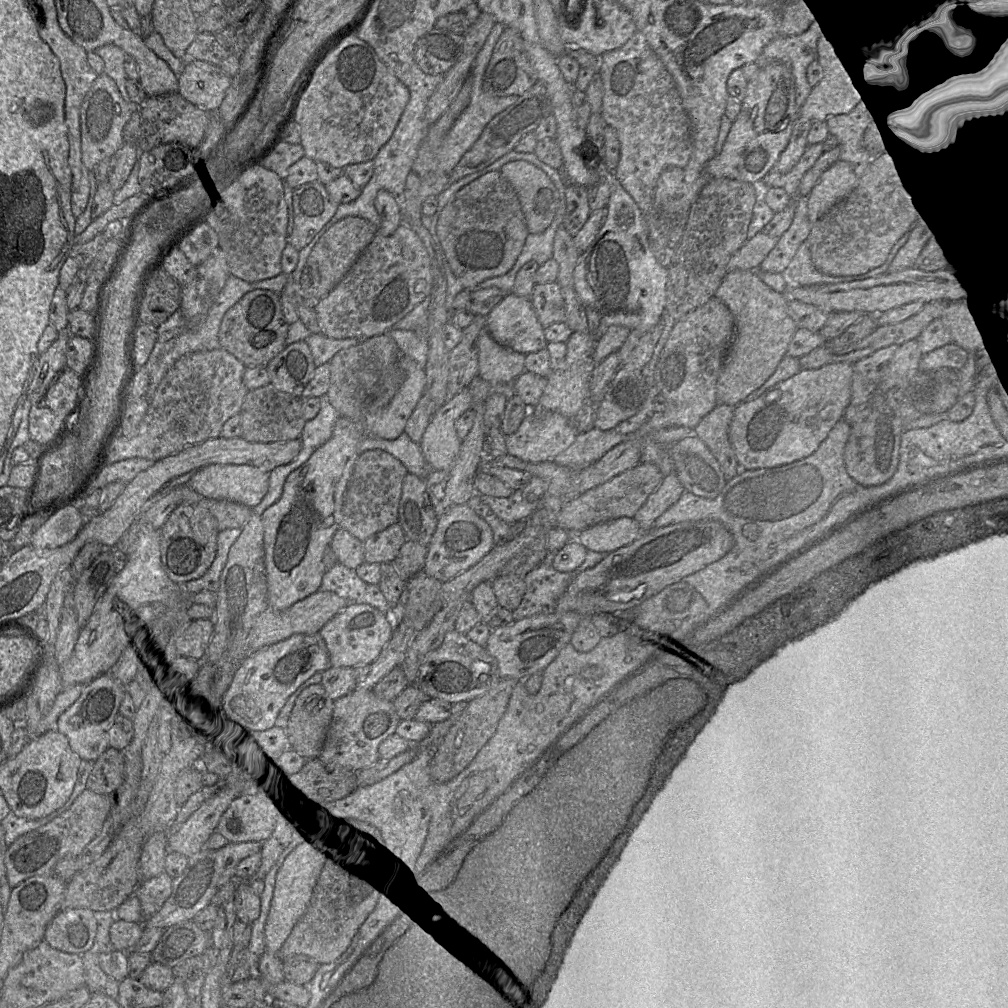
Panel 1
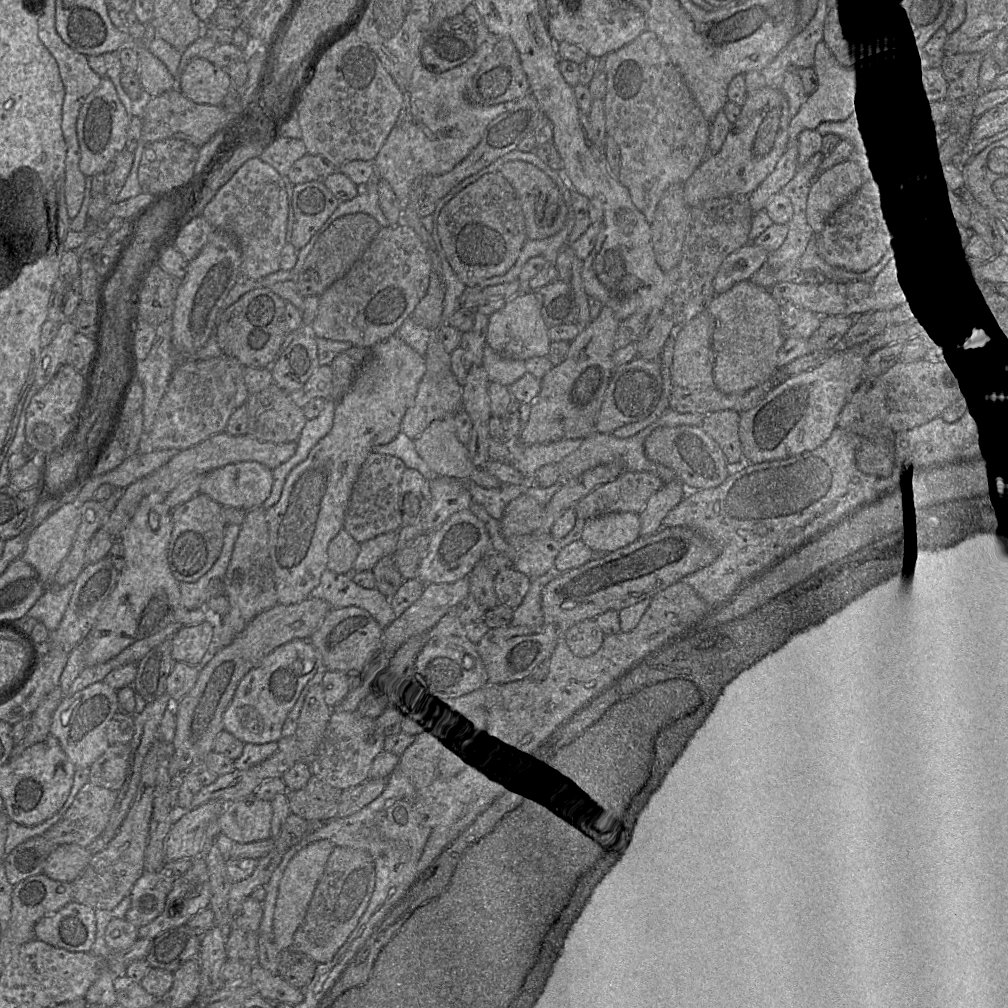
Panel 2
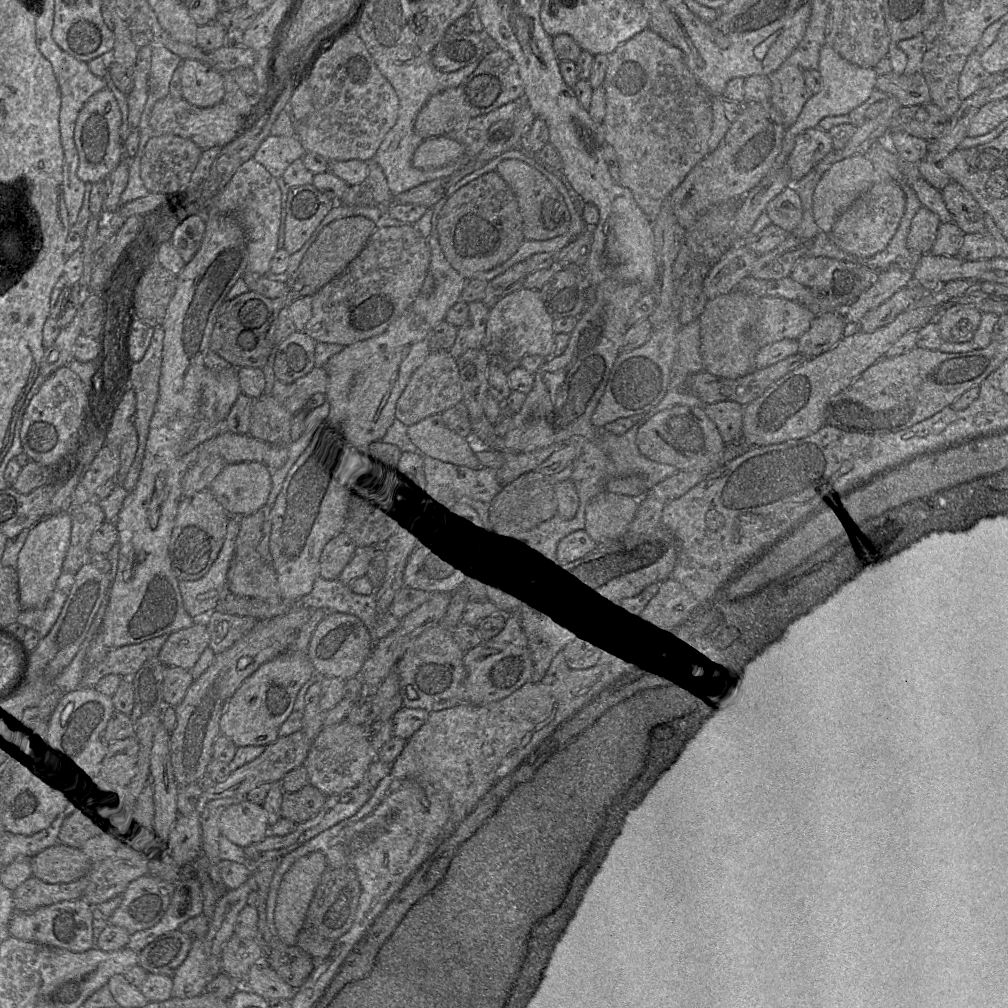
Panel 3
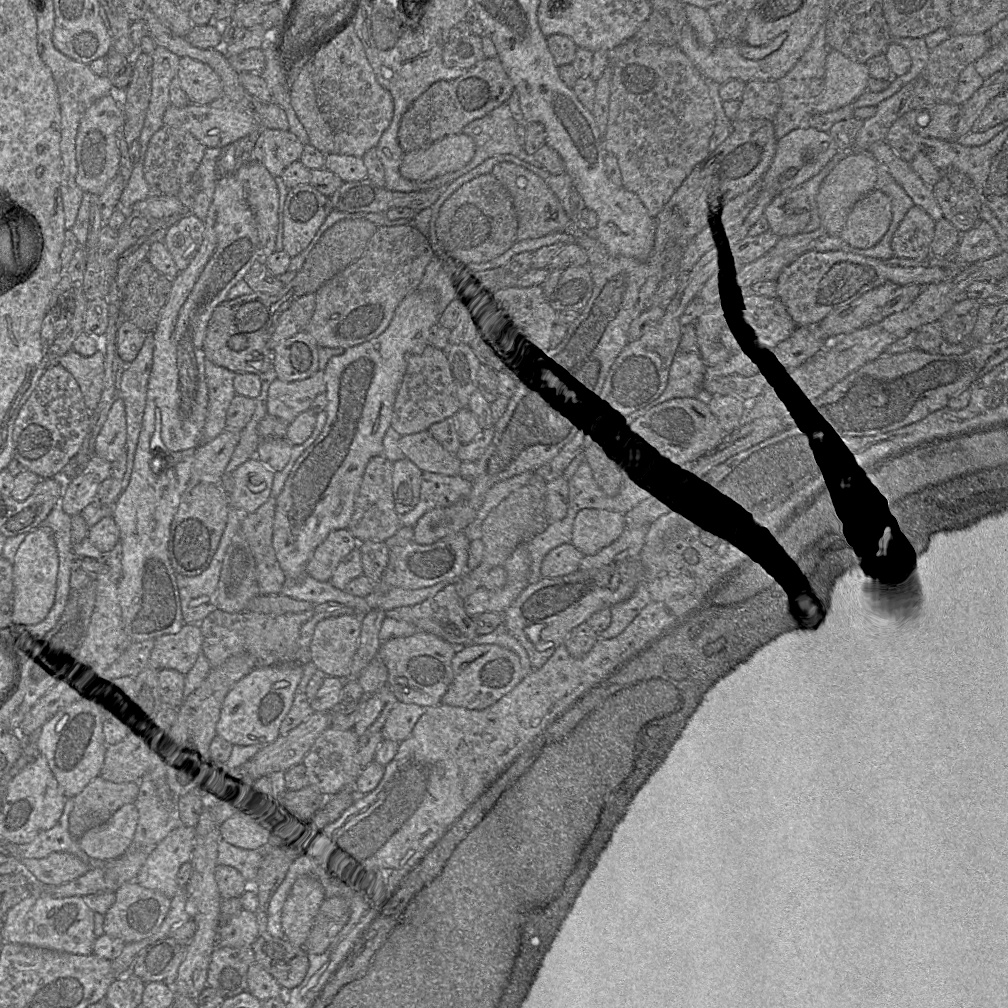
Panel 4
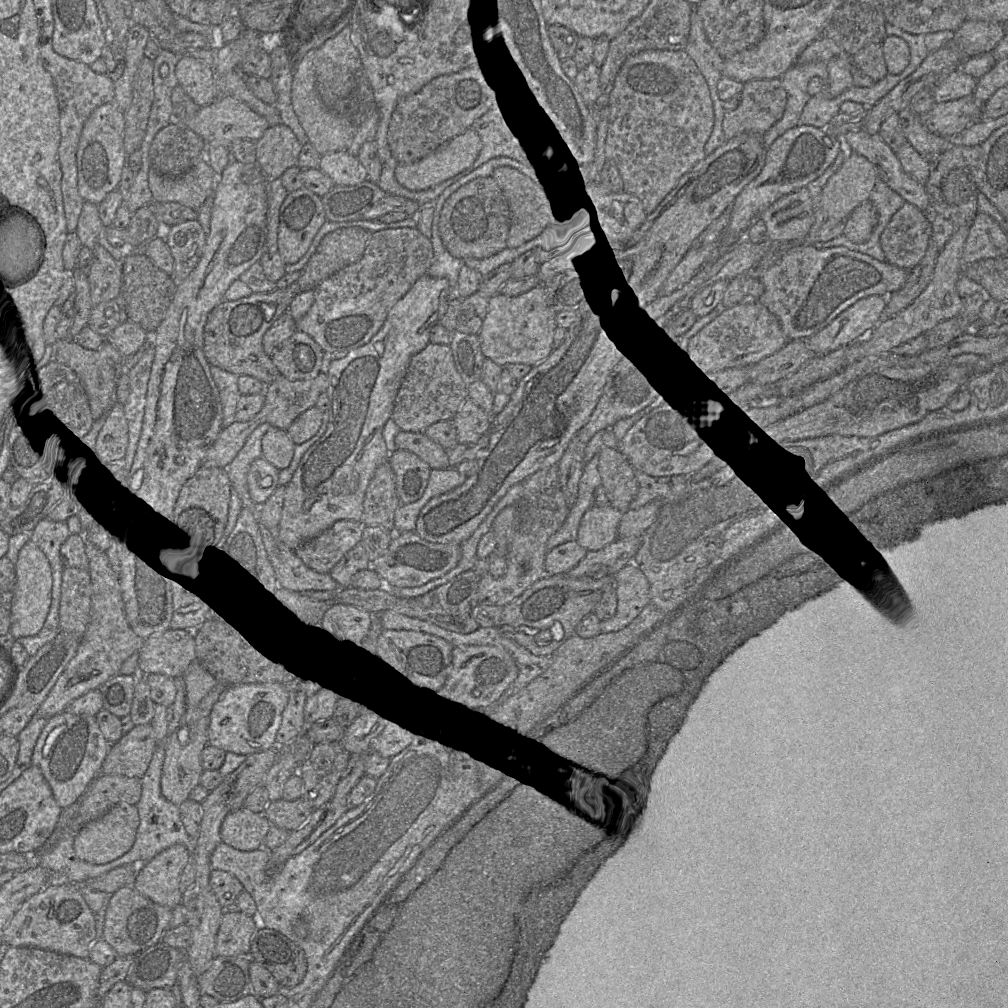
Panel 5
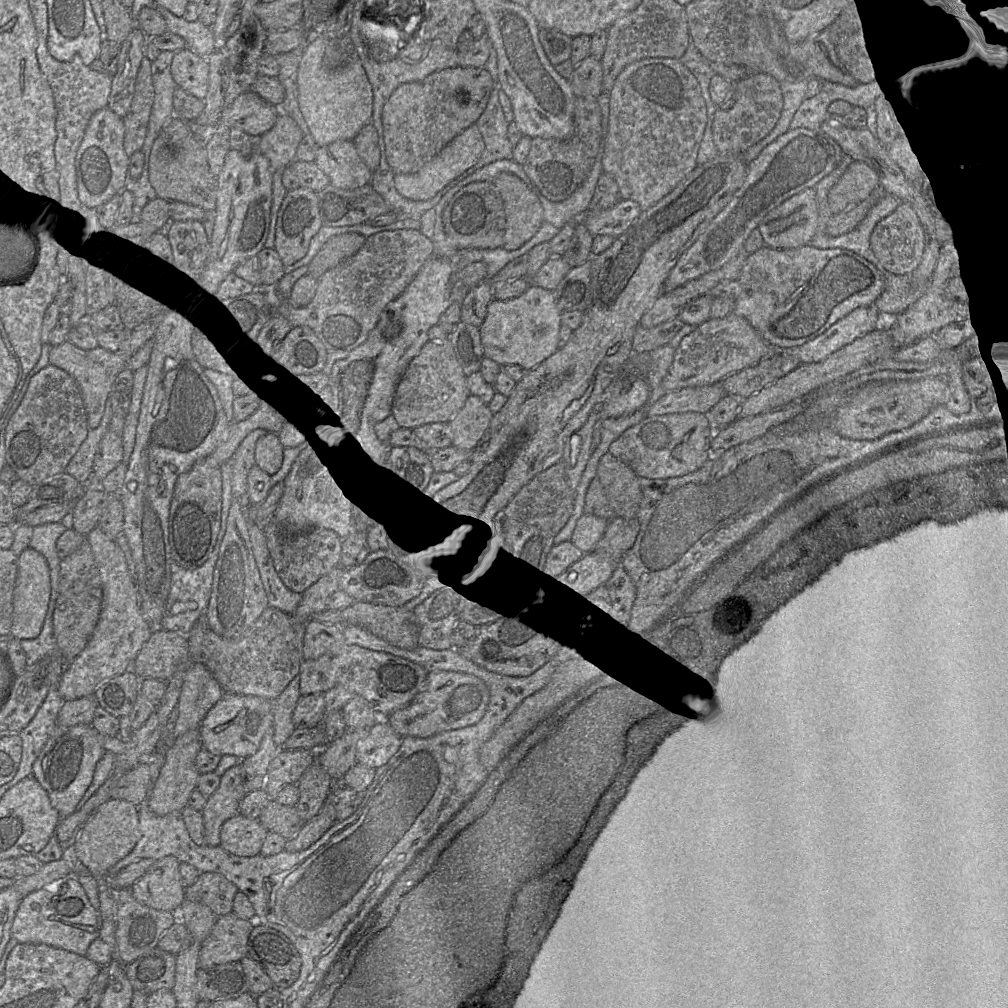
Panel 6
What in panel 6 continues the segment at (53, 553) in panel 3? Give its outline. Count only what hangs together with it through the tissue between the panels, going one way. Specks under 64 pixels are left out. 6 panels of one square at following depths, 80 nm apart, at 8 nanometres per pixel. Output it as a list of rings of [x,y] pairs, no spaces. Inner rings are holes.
[[[28,547],[18,557],[18,571],[13,593],[11,635],[16,639],[34,639],[43,627],[51,595],[50,572],[45,557]]]

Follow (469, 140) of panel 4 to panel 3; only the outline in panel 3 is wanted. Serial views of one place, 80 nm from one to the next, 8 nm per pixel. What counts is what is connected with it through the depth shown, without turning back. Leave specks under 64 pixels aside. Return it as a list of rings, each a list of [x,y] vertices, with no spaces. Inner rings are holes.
[[[437,136],[424,139],[412,156],[415,168],[430,170],[439,168],[464,153],[464,147],[449,136]]]

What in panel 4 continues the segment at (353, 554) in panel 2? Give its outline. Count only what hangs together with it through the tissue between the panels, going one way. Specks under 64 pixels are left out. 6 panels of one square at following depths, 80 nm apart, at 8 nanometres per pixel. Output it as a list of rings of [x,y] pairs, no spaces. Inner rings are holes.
[[[347,529],[330,532],[306,564],[305,575],[319,582],[329,581],[339,563],[355,548],[357,541]]]

